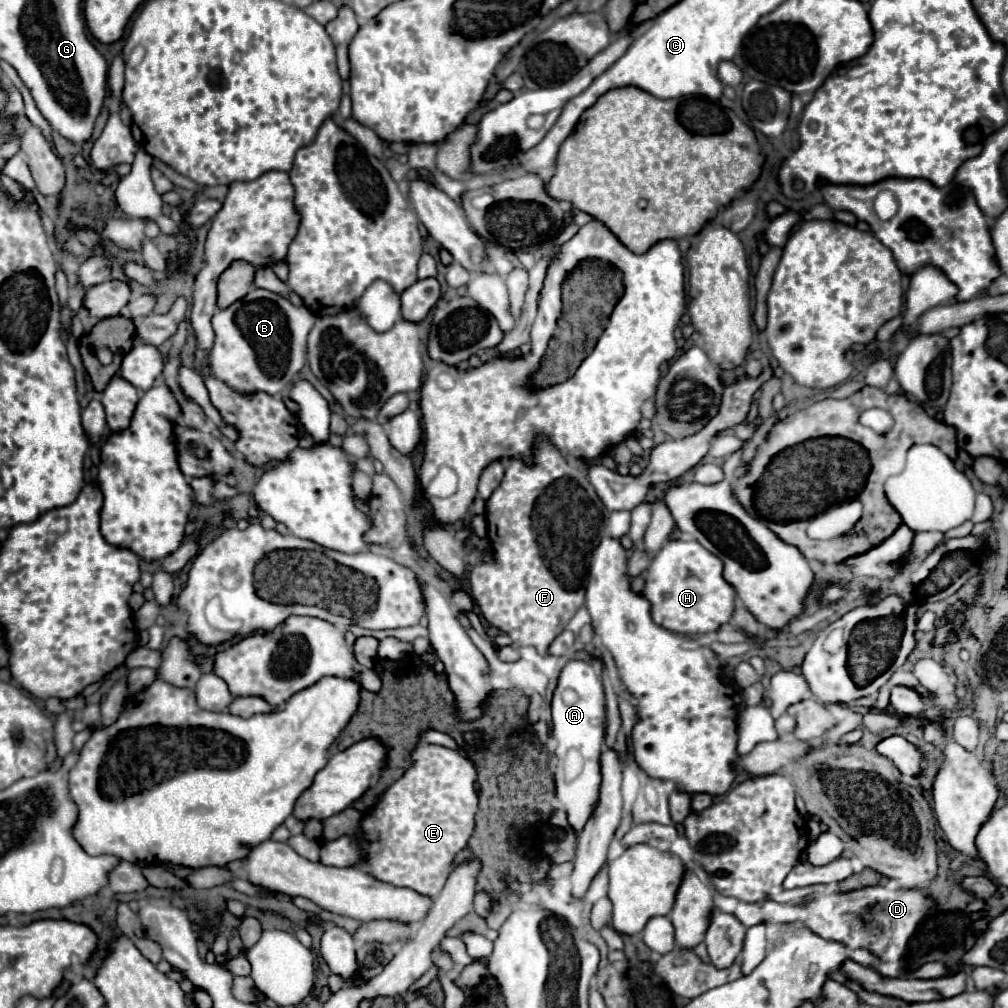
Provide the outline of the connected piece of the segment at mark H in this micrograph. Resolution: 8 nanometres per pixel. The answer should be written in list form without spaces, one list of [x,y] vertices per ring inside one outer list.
[[[671,539],[651,559],[645,575],[643,597],[651,603],[653,621],[675,633],[711,633],[727,623],[733,613],[733,587],[723,579],[723,561],[697,541]]]

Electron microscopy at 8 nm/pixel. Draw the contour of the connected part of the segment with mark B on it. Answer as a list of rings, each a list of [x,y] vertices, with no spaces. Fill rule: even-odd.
[[[251,289],[243,299],[213,315],[215,343],[211,347],[213,375],[241,395],[263,391],[271,397],[283,395],[287,385],[299,375],[307,355],[307,335],[315,315],[305,307],[295,307],[289,299],[267,291]]]

